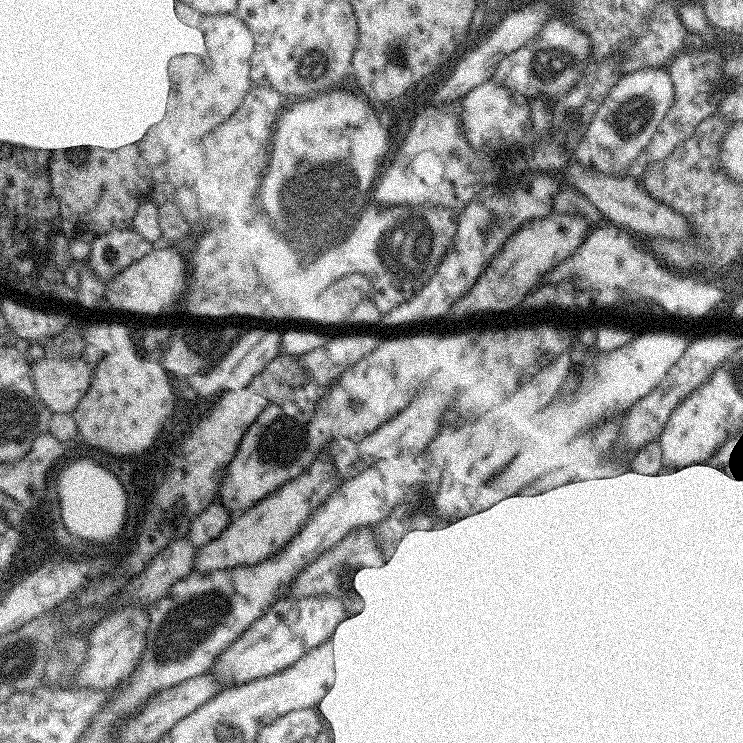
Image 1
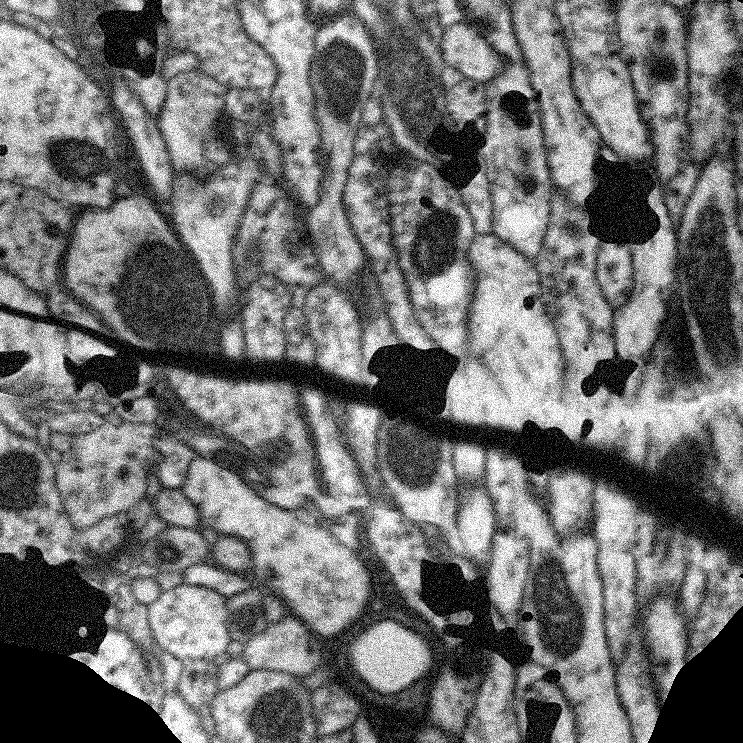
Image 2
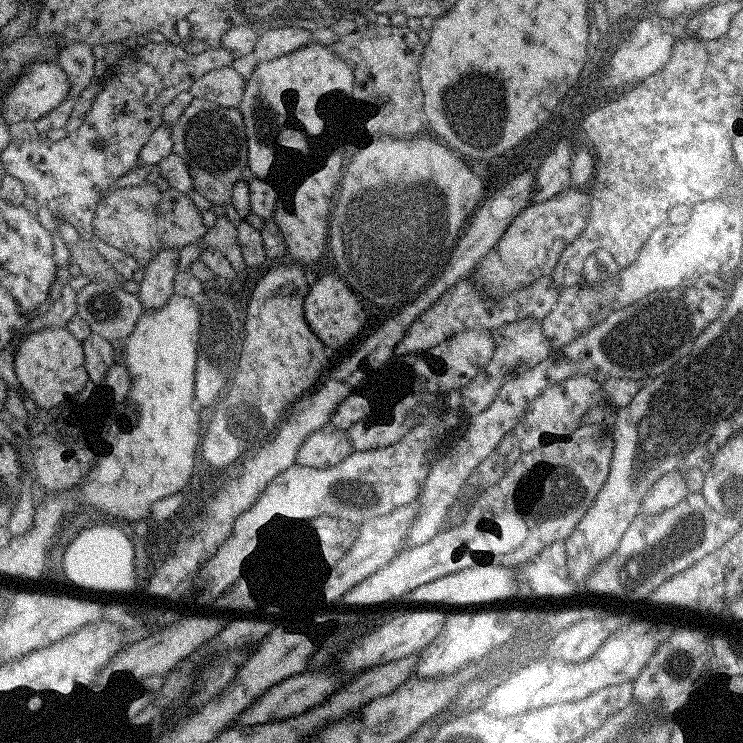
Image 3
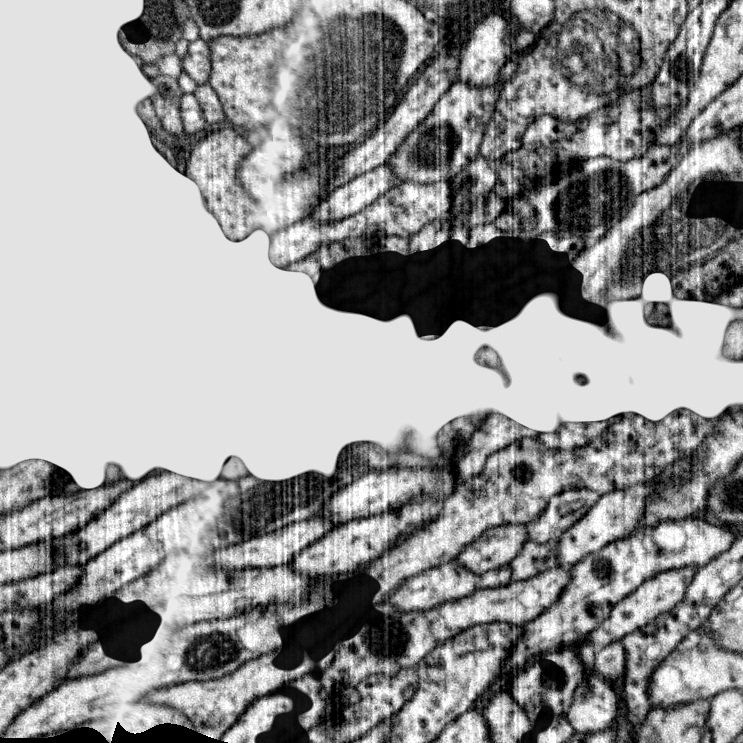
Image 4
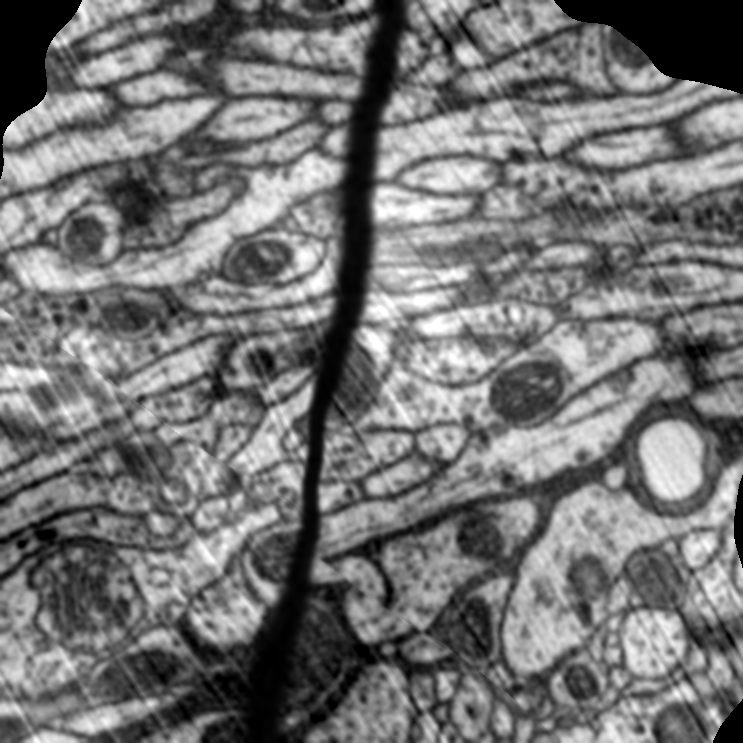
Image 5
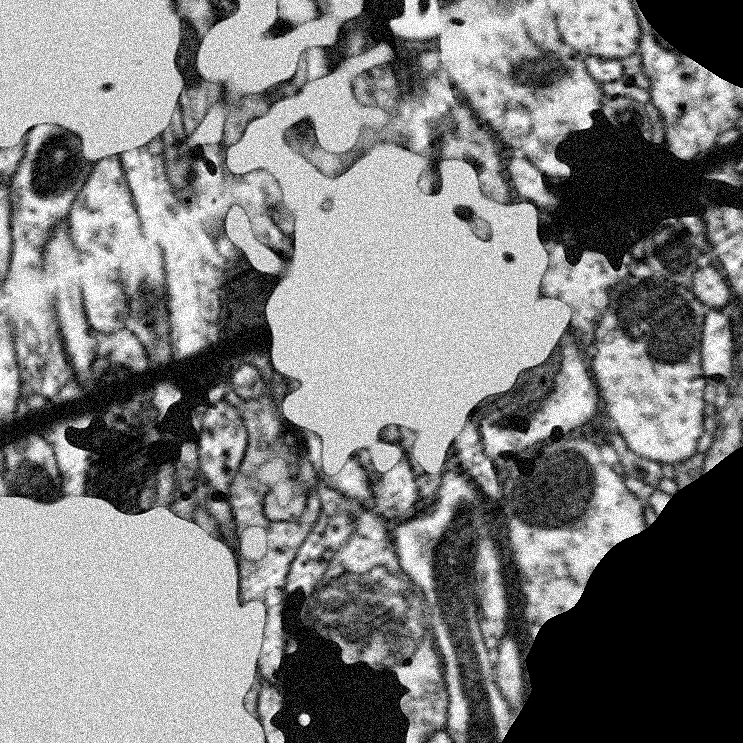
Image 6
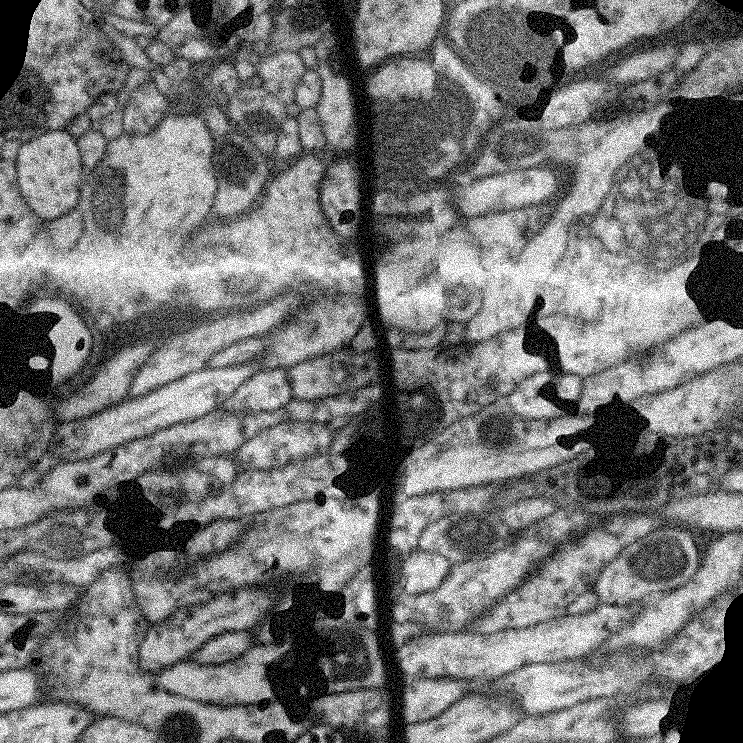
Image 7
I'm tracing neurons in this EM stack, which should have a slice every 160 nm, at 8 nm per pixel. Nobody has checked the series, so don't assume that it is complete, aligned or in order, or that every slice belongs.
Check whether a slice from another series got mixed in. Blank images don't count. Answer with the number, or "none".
none

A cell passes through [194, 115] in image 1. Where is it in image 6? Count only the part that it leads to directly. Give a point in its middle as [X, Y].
[649, 369]

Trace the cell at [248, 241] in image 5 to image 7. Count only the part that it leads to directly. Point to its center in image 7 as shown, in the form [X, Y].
[463, 536]

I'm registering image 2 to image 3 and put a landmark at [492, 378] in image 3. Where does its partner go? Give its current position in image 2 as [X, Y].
[299, 265]

